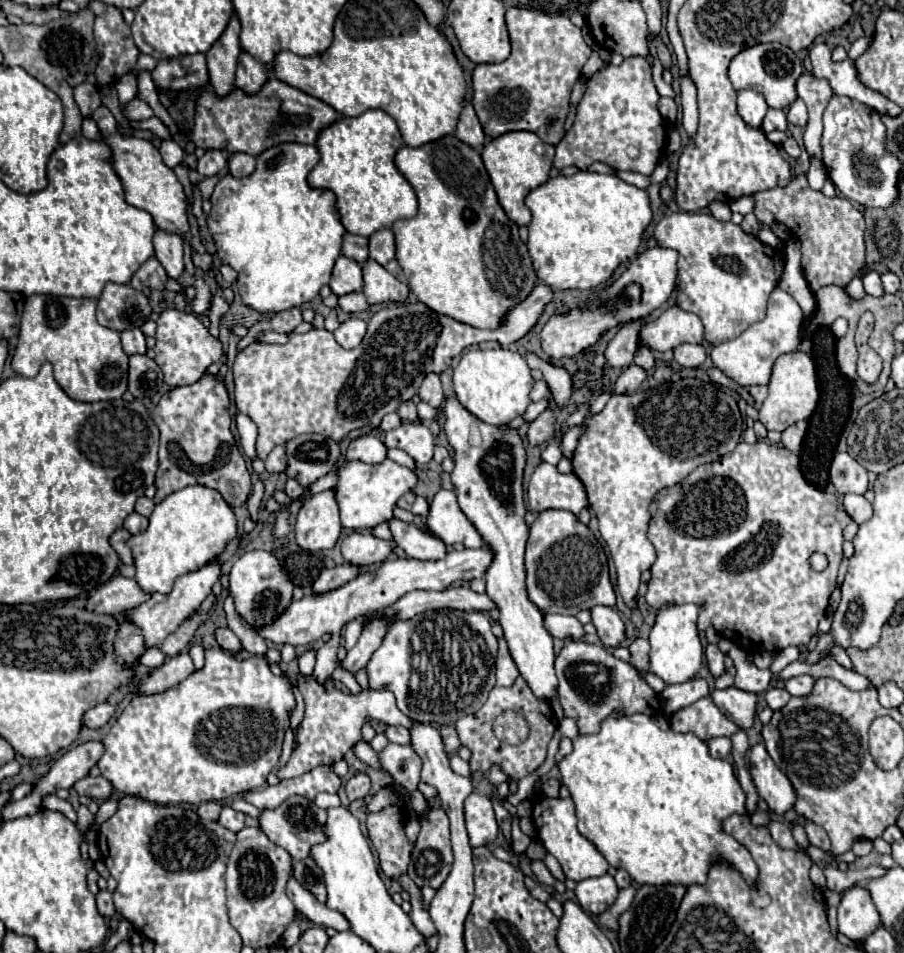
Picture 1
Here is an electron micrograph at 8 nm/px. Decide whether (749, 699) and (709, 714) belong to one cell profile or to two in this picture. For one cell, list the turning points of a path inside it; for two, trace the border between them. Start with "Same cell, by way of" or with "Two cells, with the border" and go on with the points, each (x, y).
Two cells, with the border (711, 695), (718, 710), (726, 718), (735, 722), (741, 729)

